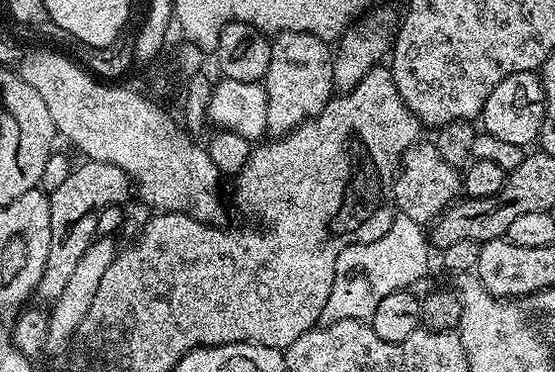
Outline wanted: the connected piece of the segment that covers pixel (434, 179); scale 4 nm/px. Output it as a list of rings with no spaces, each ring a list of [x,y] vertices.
[[[420,141],[403,153],[399,169],[395,172],[395,206],[398,214],[413,217],[421,225],[430,224],[439,218],[461,191],[461,175],[449,161],[441,157],[434,142]]]

